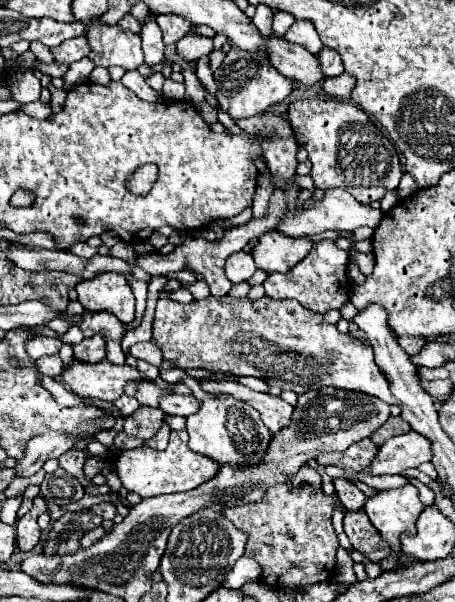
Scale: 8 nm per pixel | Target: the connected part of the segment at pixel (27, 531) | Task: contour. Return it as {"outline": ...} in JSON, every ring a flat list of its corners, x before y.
{"outline":[[36,497,32,509,20,517,16,523,16,545,22,552,33,550,40,542,41,530,38,526,38,517,46,511,46,501]]}

